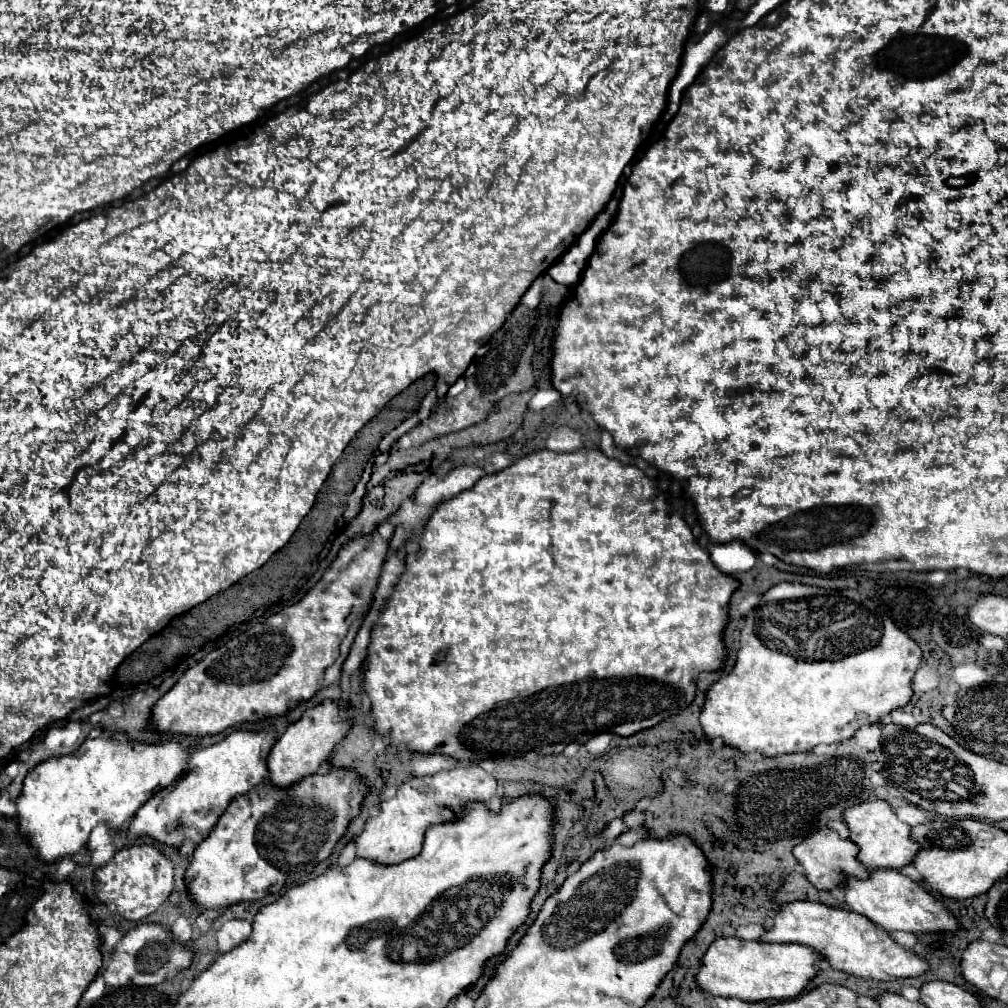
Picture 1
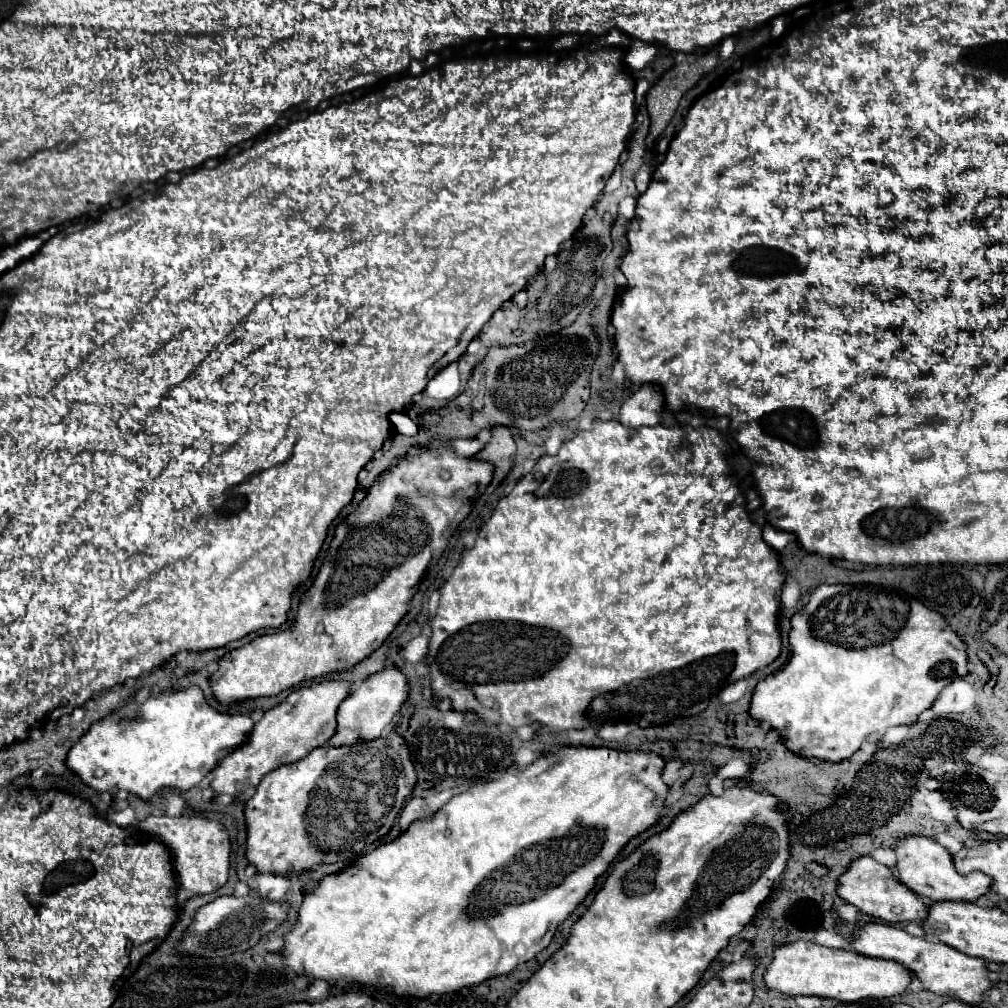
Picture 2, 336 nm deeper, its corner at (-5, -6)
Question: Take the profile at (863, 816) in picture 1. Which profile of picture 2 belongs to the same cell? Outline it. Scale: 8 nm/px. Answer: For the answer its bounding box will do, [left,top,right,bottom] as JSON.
[895,836,991,902]

